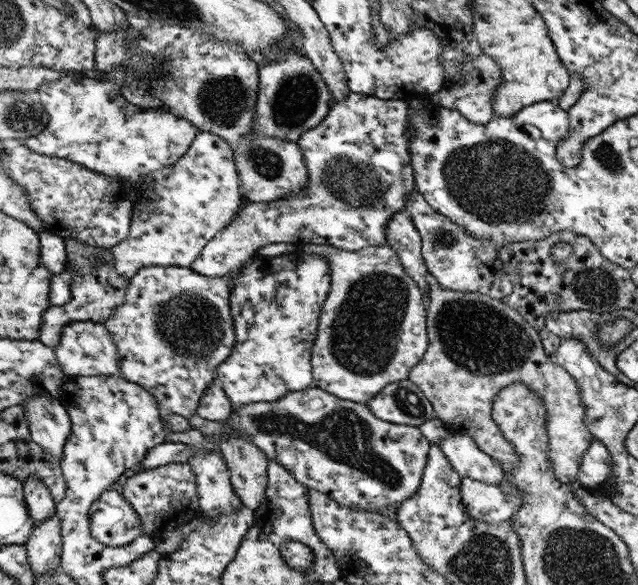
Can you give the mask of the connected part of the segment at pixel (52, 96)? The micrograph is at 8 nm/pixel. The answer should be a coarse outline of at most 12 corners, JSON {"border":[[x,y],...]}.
{"border":[[64,75],[32,151],[132,188],[179,160],[199,127],[122,86]]}

